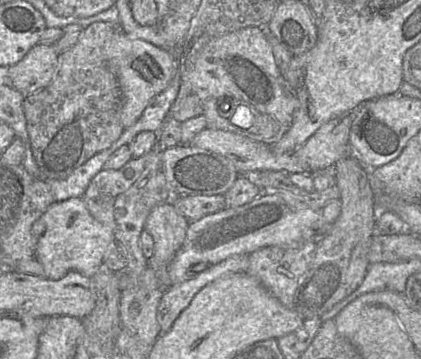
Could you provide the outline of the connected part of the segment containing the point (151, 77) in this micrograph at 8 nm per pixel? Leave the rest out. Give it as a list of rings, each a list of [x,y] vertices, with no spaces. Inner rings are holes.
[[[122,31],[116,32],[108,39],[104,54],[120,85],[120,119],[123,127],[127,129],[137,122],[150,99],[170,84],[178,69],[177,61],[167,49],[130,38]]]

